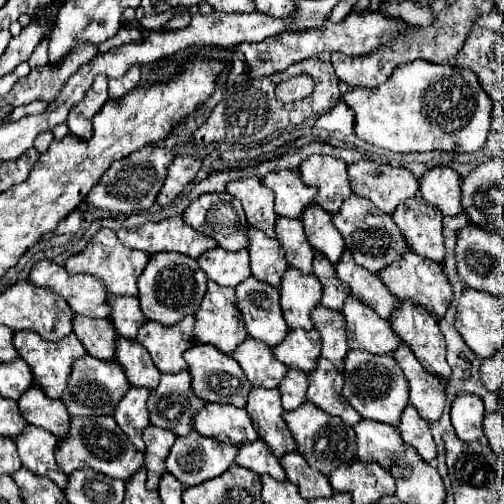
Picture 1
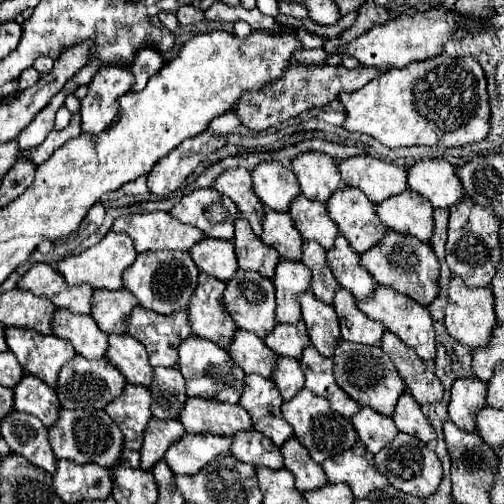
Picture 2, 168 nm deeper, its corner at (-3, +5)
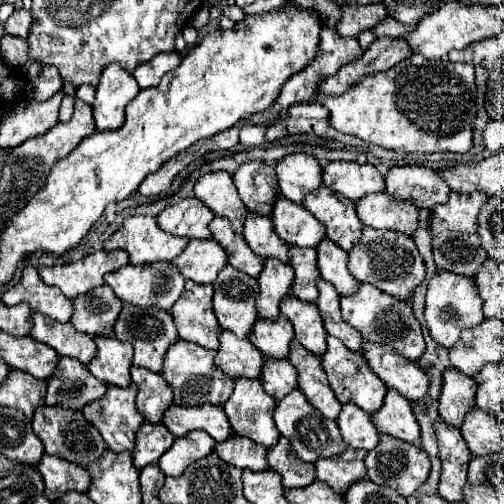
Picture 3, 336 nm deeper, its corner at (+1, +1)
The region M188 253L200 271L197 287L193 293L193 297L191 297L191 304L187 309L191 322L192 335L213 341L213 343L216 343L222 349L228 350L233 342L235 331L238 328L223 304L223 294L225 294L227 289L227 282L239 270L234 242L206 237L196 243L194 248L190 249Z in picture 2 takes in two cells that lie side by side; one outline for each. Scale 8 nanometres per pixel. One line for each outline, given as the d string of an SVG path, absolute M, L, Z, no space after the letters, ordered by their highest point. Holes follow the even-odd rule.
M206 237L188 251L200 272L229 282L239 270L234 242Z
M203 272L199 275L197 287L187 309L192 335L213 341L222 349L228 350L238 327L223 304L227 282L218 281Z

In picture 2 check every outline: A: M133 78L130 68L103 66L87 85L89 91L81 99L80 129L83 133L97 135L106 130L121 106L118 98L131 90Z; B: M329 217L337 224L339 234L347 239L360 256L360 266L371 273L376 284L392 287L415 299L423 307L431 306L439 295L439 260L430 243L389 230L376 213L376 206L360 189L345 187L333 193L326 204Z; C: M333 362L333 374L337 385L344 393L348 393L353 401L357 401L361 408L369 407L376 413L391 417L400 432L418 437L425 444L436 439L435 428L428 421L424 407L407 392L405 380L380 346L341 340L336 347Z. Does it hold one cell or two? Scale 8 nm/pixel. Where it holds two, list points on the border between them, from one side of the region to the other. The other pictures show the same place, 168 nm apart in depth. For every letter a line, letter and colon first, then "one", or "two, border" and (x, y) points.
A: one
B: two, border (389, 230), (373, 247), (360, 256)
C: two, border (406, 392), (396, 401), (391, 417)

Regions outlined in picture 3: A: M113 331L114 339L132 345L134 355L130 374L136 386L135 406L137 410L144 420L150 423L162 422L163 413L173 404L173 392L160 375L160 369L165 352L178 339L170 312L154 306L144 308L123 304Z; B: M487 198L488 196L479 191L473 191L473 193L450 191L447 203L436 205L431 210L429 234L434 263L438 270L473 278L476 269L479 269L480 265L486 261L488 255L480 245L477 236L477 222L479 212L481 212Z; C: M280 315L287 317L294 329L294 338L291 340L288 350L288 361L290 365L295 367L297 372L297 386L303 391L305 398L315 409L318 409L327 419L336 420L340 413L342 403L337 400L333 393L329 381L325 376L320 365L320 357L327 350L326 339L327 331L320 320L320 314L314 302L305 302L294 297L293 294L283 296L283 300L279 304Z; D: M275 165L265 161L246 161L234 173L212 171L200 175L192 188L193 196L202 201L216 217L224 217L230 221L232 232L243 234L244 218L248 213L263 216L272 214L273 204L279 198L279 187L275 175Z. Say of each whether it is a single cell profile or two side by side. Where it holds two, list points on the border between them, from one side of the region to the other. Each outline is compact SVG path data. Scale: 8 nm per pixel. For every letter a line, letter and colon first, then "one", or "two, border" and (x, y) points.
A: two, border (132, 365), (143, 366), (159, 373)
B: one
C: two, border (294, 337), (308, 351), (319, 357)
D: two, border (232, 174), (231, 180), (238, 193), (238, 197), (250, 211)

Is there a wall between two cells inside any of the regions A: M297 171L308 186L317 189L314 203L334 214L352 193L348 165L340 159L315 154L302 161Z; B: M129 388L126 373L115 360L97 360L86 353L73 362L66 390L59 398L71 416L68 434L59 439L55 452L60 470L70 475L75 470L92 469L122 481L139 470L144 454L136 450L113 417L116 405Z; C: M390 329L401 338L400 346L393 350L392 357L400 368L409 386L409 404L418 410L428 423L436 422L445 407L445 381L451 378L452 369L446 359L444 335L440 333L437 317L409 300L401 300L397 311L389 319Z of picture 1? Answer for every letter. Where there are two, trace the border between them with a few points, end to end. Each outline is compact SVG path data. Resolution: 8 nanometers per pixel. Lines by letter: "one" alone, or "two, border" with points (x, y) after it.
A: one
B: two, border (112, 415), (74, 415), (71, 417)
C: two, border (401, 341), (408, 346), (417, 361), (429, 373), (445, 380)

